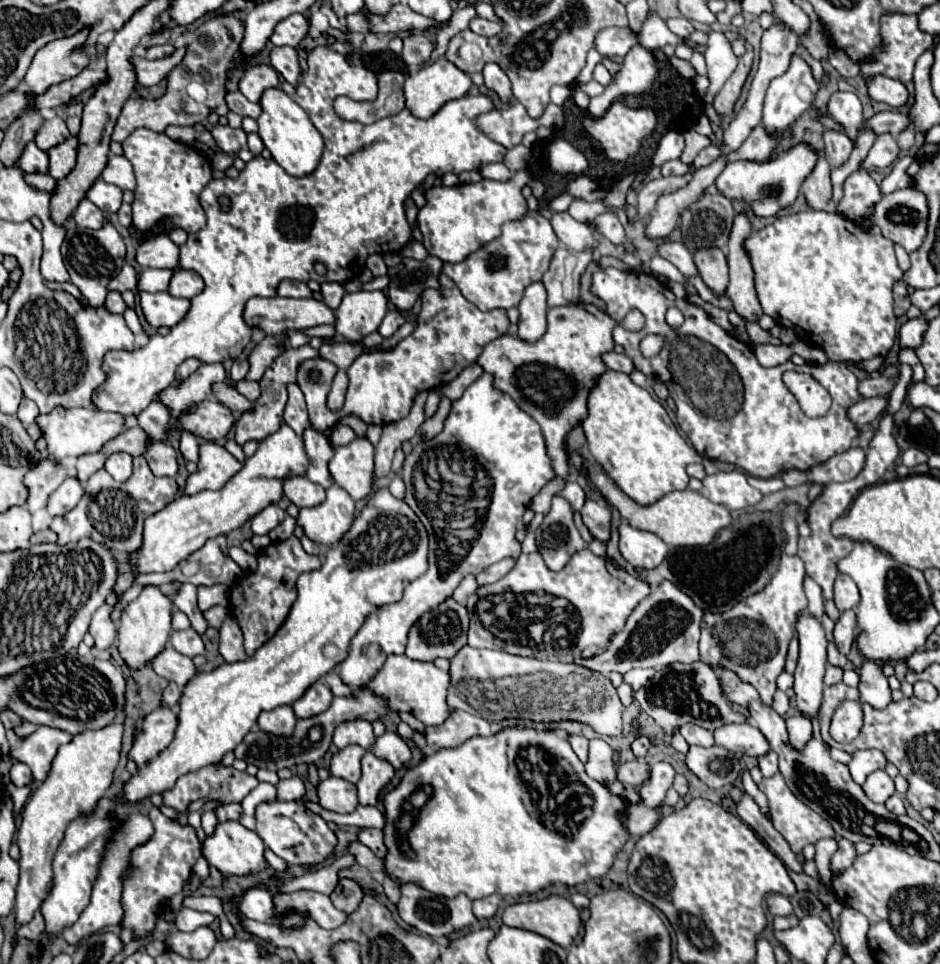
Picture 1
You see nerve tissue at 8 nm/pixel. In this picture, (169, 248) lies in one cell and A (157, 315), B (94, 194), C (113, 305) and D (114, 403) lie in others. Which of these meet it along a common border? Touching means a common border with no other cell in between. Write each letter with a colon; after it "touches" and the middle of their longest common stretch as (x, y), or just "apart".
A: apart
B: apart
C: apart
D: touches (178, 255)

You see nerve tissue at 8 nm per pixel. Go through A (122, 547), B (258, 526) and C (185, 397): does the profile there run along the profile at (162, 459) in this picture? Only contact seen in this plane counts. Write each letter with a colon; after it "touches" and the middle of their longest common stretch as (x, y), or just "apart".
A: touches (152, 471)
B: apart
C: apart

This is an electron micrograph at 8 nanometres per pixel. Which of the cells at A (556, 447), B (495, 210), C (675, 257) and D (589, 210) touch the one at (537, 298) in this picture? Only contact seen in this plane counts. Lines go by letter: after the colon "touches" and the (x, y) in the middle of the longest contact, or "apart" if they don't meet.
A: touches (541, 335)
B: apart
C: apart
D: apart

